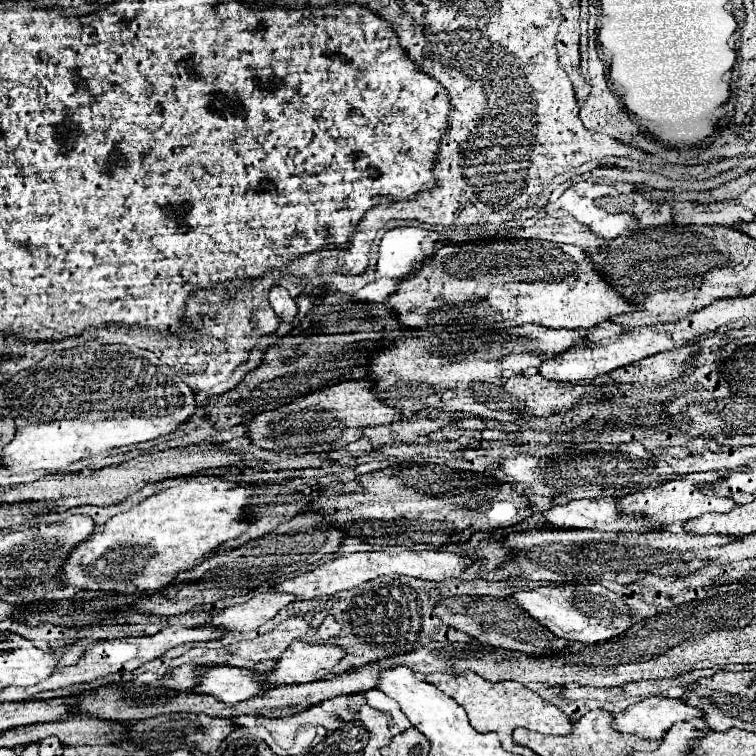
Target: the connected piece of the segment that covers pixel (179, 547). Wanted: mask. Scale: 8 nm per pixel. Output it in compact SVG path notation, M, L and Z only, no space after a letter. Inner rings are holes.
M209 481L209 483L183 483L183 487L171 487L159 491L145 501L137 503L125 513L111 517L101 533L93 533L89 539L75 545L65 563L61 565L59 577L55 577L65 587L77 587L81 591L95 593L141 593L141 591L157 591L171 583L177 573L189 571L203 561L213 549L229 539L237 539L245 531L247 517L243 515L243 507L249 505L251 489L241 487L239 483L229 481Z

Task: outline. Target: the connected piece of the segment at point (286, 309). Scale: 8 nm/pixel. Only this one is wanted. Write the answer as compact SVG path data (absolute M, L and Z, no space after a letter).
M273 285L269 291L269 303L273 307L273 311L283 319L283 321L293 321L293 317L297 315L297 305L295 301L289 297L289 293L281 287L281 285Z

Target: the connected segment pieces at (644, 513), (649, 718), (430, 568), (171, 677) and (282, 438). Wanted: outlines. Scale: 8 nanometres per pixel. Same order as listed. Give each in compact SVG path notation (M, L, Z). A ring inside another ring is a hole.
M707 471L707 473L689 473L689 475L683 475L681 479L673 479L669 481L665 487L661 489L645 489L645 491L639 491L639 493L633 493L633 495L627 495L623 499L617 501L617 511L619 513L637 513L641 515L645 521L649 521L651 525L655 525L657 529L663 527L663 525L671 525L671 523L677 523L677 521L687 521L687 519L693 519L697 515L703 515L703 513L711 513L711 511L717 511L717 513L727 513L729 509L733 509L735 501L729 499L729 497L707 497L699 491L699 485L701 483L709 483L709 481L715 481L719 479L723 473L719 471Z
M649 697L615 715L611 727L621 733L633 733L641 739L661 739L661 733L665 733L665 729L669 729L677 721L701 715L701 709L689 707L679 699Z
M371 551L371 553L349 553L347 557L337 557L333 561L327 561L319 565L317 569L297 575L289 581L277 583L271 587L275 593L291 593L297 599L315 599L321 595L333 595L343 589L351 589L361 585L363 581L381 577L381 575L411 575L411 577L421 577L427 581L443 581L449 577L457 577L465 565L469 565L469 557L461 557L455 553L445 553L445 551L401 551L401 553L387 553L387 551Z
M181 665L175 667L163 681L163 687L167 689L175 689L175 691L185 691L185 689L193 689L195 681L193 681L193 665Z
M343 381L321 391L299 397L279 409L265 411L247 423L247 437L253 445L267 451L293 451L303 453L327 453L345 449L349 443L361 437L363 427L385 425L401 419L401 411L387 407L369 393L369 381Z

